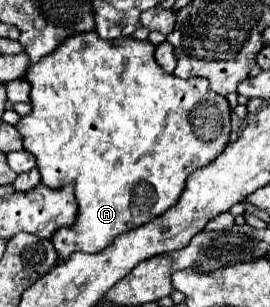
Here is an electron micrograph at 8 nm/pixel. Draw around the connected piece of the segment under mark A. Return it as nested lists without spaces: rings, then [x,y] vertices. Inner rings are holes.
[[[94,31],[74,33],[74,35],[66,37],[56,47],[56,51],[42,57],[36,65],[32,65],[26,71],[26,81],[32,87],[32,91],[30,91],[32,113],[22,117],[16,125],[16,129],[18,129],[18,133],[22,135],[22,141],[24,141],[24,151],[28,151],[36,157],[36,167],[42,175],[44,185],[48,185],[50,189],[72,185],[74,193],[76,193],[76,201],[80,205],[76,223],[72,227],[58,229],[52,237],[52,243],[56,245],[56,251],[58,251],[60,259],[68,259],[68,255],[74,253],[74,251],[98,253],[108,243],[112,243],[114,237],[122,235],[124,231],[130,231],[132,227],[144,225],[150,219],[154,219],[156,215],[162,215],[168,207],[176,205],[190,171],[194,171],[198,167],[204,167],[210,161],[214,161],[218,157],[218,153],[222,153],[224,147],[228,145],[228,137],[230,137],[230,105],[228,105],[228,99],[214,93],[208,87],[208,81],[204,81],[204,79],[178,79],[176,75],[164,73],[164,69],[154,59],[154,49],[156,47],[150,41],[138,41],[134,37],[120,37],[120,39],[114,39],[114,41],[104,41],[104,39],[96,37]]]

